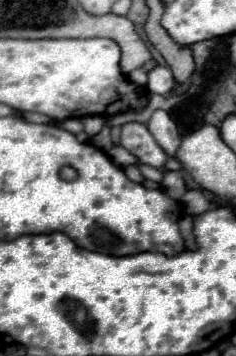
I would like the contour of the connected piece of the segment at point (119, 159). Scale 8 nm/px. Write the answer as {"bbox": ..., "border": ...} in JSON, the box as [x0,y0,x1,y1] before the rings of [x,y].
{"bbox":[109,146,137,168],"border":[[[117,146],[117,148],[111,148],[109,150],[109,158],[117,164],[117,166],[121,166],[121,168],[127,168],[127,166],[131,166],[131,164],[137,164],[137,156],[133,156],[129,150],[125,150],[123,146]]]}

